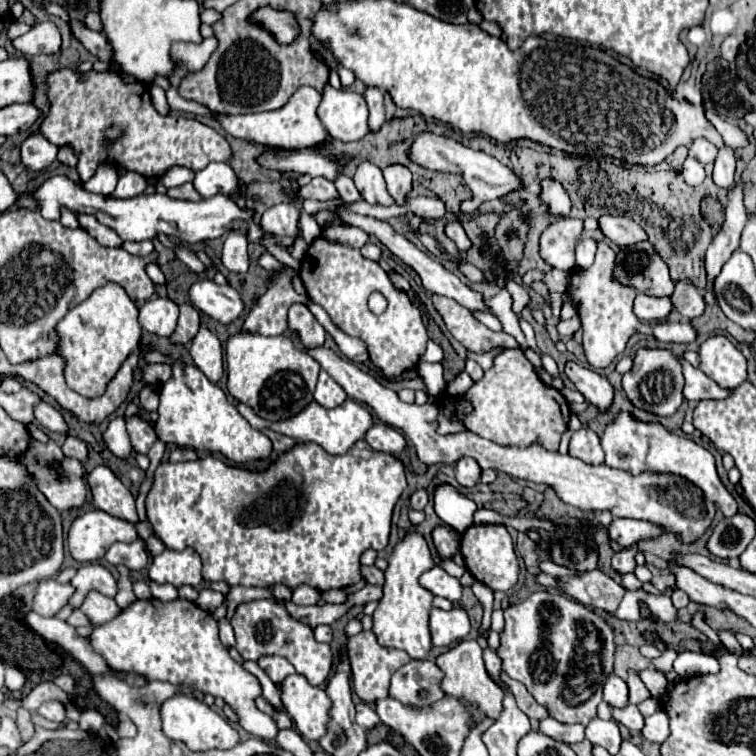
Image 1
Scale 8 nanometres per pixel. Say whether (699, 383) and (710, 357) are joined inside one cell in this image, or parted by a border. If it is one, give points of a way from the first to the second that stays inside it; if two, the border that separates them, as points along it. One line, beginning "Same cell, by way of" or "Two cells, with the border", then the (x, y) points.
Two cells, with the border (699, 367), (709, 378), (712, 378), (719, 386), (725, 387), (725, 390), (730, 390), (731, 392)

